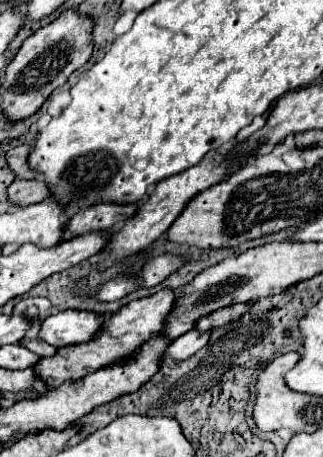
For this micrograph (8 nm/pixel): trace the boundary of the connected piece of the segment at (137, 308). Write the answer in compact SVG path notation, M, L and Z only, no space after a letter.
M163 288L151 296L139 298L129 302L127 306L123 306L121 310L117 310L101 328L101 332L85 344L75 344L75 346L63 346L57 350L55 356L51 358L43 358L37 366L35 372L43 378L43 380L53 380L57 384L67 382L67 380L79 380L103 366L111 366L115 362L127 360L135 354L135 350L141 350L141 344L145 344L147 340L165 334L165 322L167 322L167 314L171 314L173 310L173 302L175 302L175 294L171 288Z

